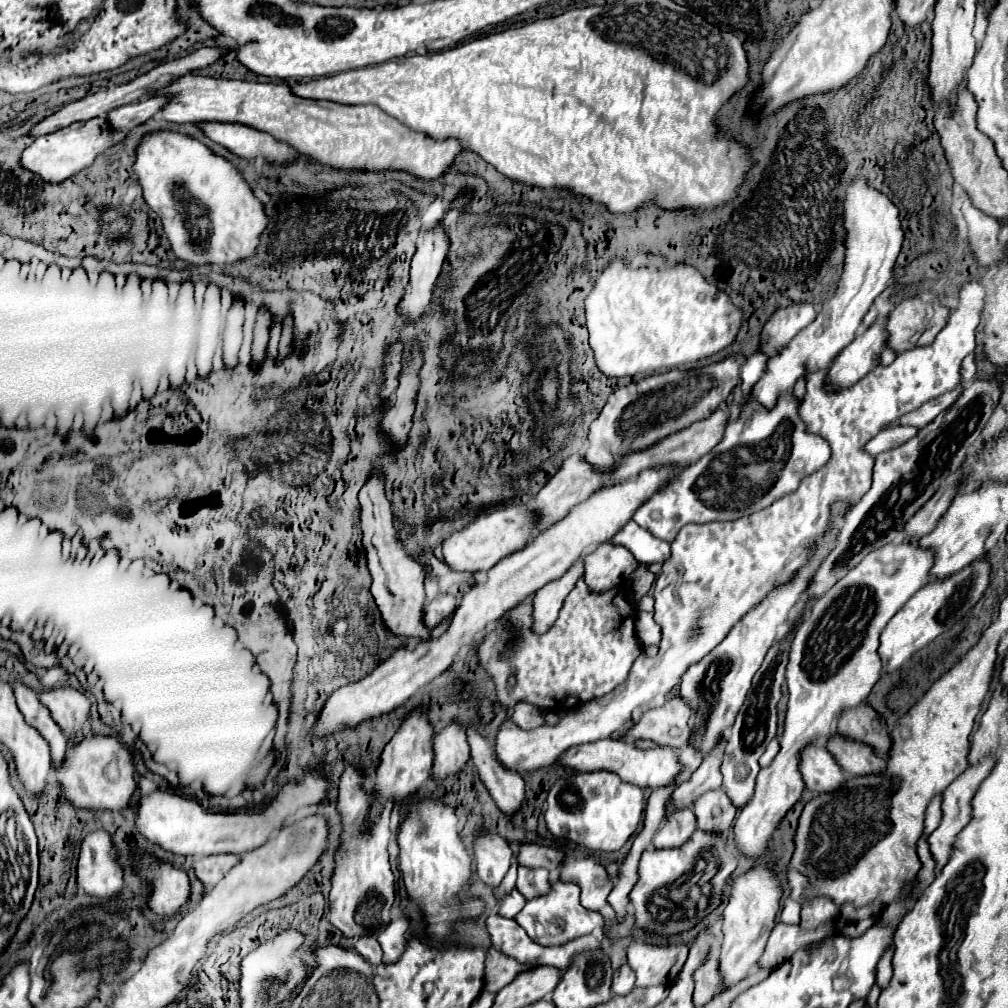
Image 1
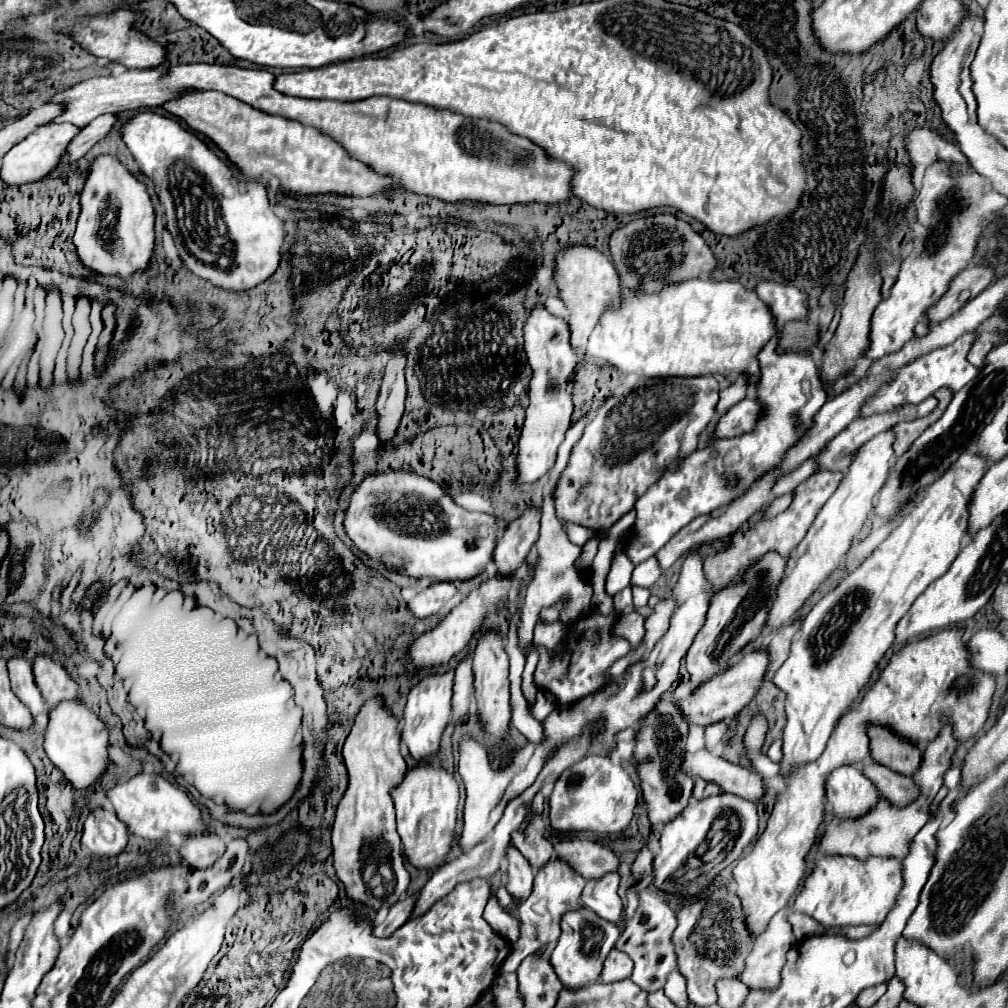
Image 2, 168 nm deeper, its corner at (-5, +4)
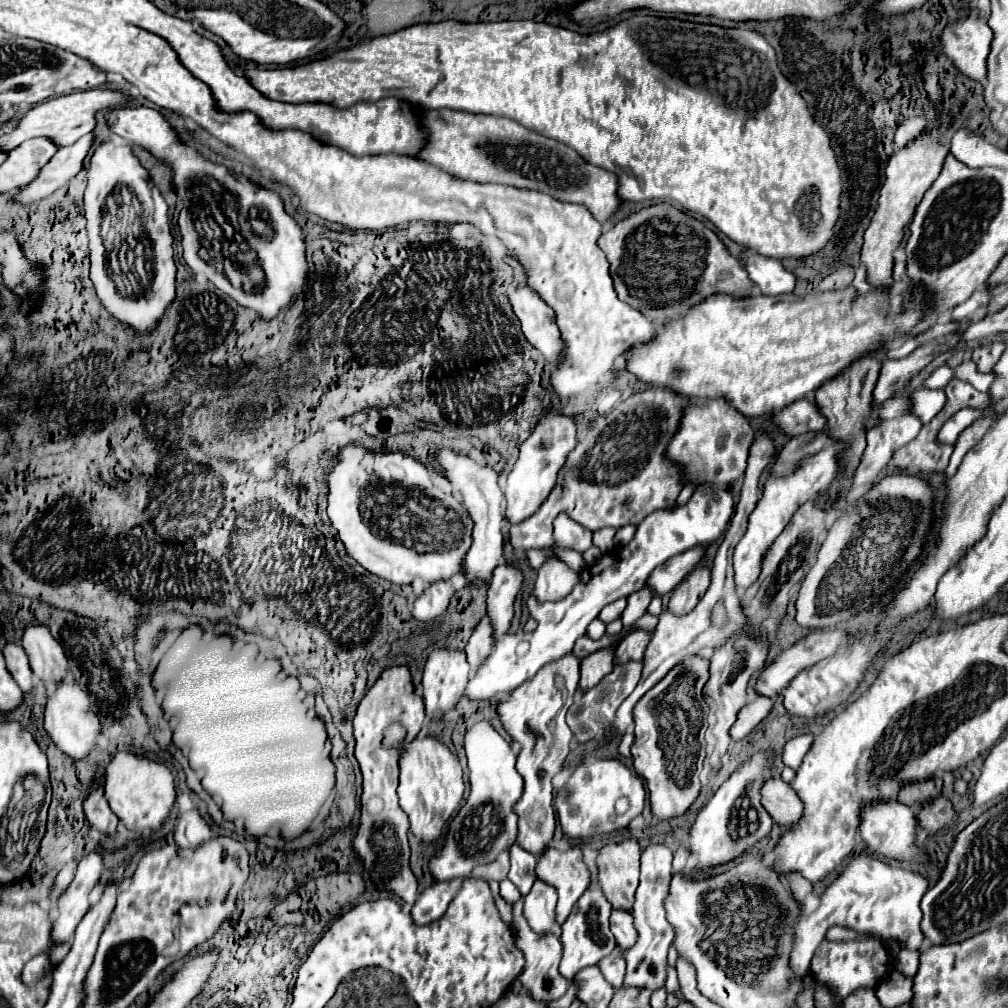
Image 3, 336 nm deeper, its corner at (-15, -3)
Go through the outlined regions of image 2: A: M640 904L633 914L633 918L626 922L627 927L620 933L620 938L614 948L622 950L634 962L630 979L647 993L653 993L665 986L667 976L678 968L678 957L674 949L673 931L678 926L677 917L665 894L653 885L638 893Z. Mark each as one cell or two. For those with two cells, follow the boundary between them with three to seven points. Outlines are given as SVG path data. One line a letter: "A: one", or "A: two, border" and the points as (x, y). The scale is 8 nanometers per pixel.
A: one

